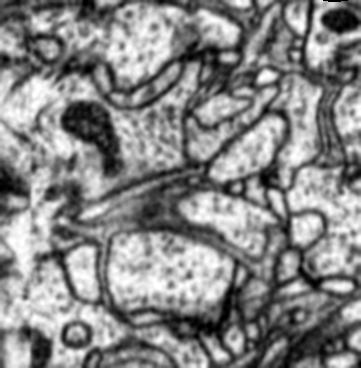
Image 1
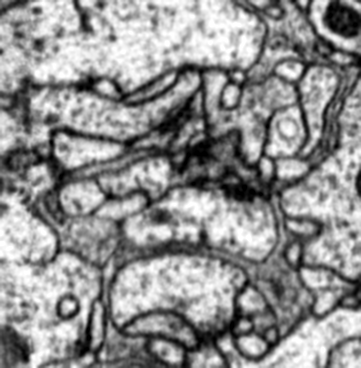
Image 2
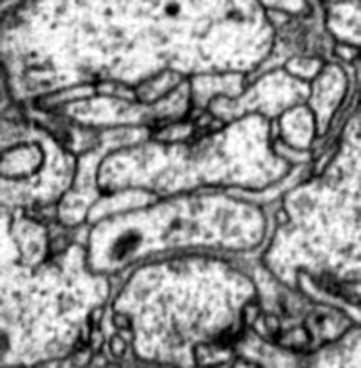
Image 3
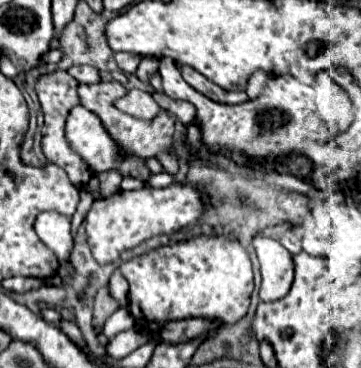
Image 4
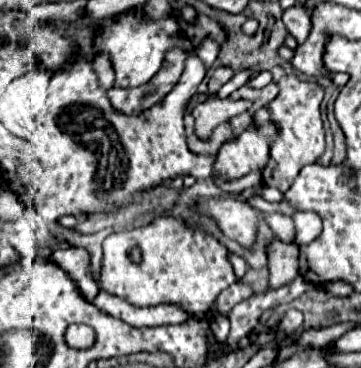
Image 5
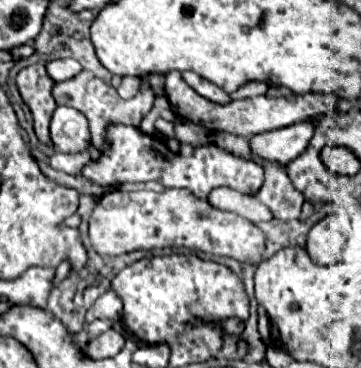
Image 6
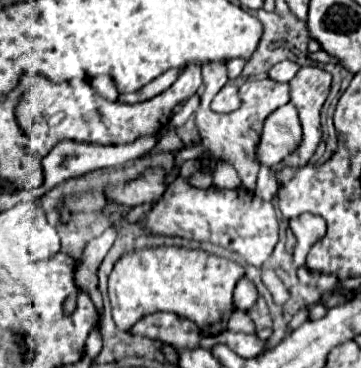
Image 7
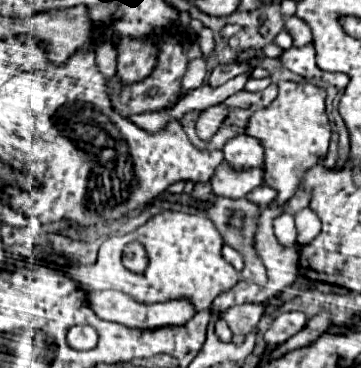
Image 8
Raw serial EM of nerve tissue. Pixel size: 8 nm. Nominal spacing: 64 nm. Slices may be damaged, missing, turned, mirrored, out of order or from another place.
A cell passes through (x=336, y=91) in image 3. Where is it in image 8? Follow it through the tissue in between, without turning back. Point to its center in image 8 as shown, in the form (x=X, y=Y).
(x=295, y=134)

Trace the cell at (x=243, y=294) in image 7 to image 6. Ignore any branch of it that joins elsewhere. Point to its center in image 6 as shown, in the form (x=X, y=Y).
(x=109, y=307)

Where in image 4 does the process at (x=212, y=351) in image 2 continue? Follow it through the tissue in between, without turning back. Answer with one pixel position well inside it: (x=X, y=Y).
(x=167, y=359)

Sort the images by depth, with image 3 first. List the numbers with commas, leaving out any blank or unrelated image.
3, 6, 2, 7, 4, 1, 5, 8

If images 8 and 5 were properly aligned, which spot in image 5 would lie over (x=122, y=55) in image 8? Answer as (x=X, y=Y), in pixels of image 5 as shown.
(x=122, y=55)

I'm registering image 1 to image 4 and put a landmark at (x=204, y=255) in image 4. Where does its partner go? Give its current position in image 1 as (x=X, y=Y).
(x=156, y=255)

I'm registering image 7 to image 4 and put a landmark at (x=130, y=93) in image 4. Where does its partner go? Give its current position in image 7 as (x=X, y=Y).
(x=230, y=93)

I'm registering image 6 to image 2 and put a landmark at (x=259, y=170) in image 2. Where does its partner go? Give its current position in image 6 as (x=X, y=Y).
(x=101, y=170)

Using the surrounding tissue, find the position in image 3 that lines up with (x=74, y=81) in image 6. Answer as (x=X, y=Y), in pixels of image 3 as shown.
(x=286, y=81)

